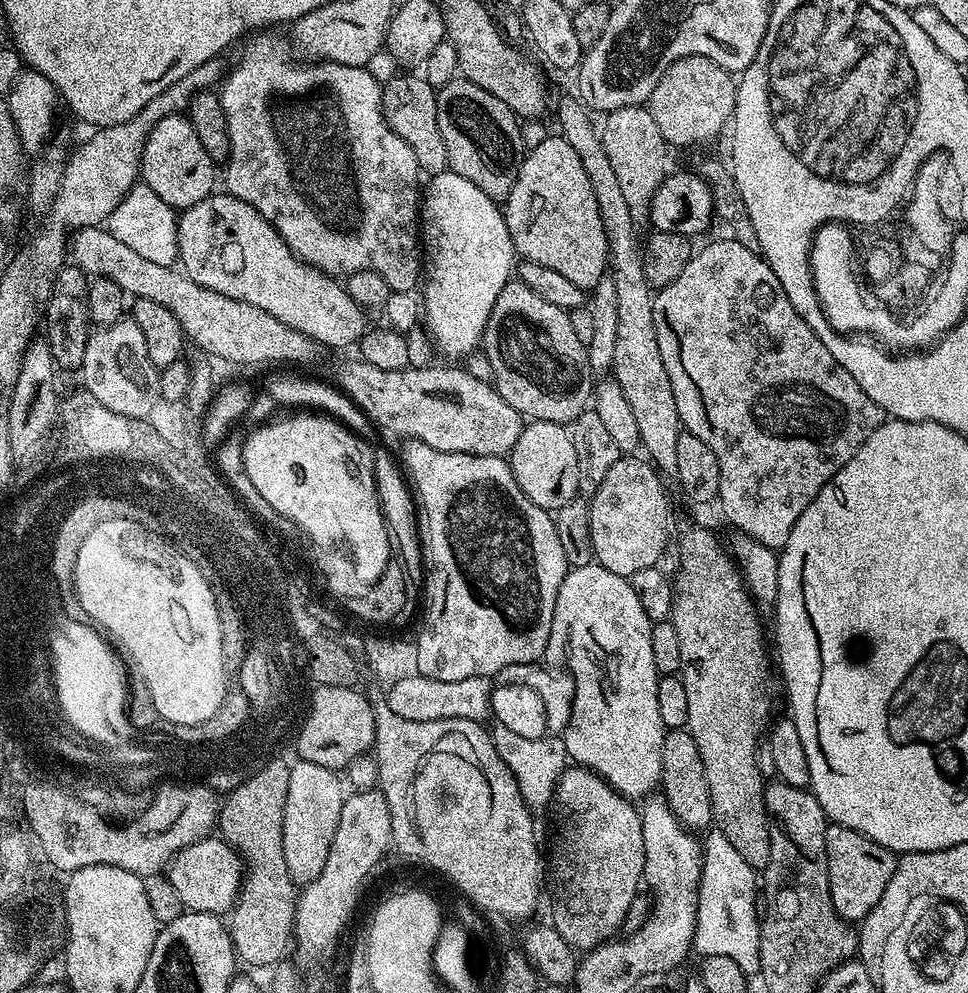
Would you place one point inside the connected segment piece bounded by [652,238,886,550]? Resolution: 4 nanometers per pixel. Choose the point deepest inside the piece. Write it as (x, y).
(751, 379)

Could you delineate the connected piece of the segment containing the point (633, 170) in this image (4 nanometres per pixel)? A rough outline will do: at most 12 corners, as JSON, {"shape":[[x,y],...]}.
{"shape":[[647,107],[607,113],[603,149],[632,220],[649,221],[668,145]]}

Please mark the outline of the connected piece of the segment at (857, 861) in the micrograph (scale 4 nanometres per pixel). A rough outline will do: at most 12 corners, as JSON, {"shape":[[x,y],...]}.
{"shape":[[841,824],[826,830],[834,910],[859,922],[896,869],[888,848]]}

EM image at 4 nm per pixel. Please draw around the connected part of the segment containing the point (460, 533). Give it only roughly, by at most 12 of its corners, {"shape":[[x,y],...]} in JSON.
{"shape":[[398,452],[419,675],[547,653],[570,570],[502,456]]}

